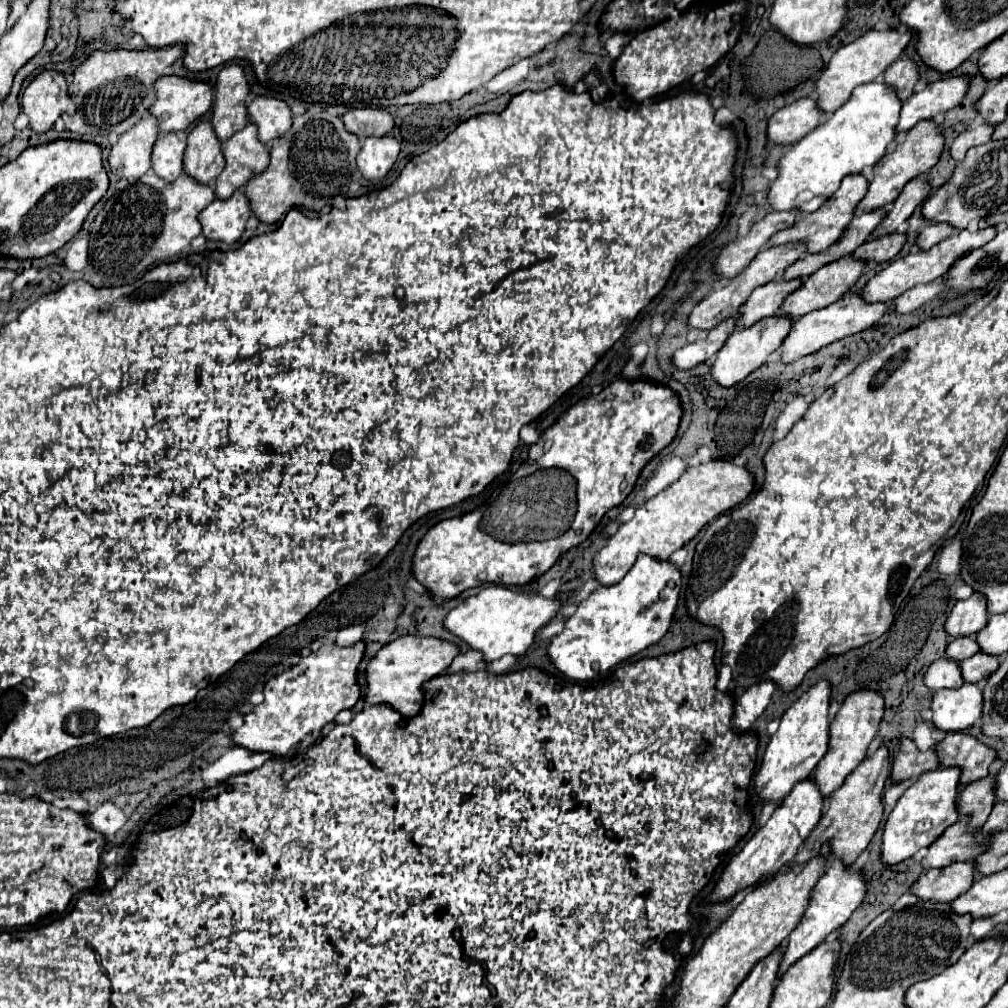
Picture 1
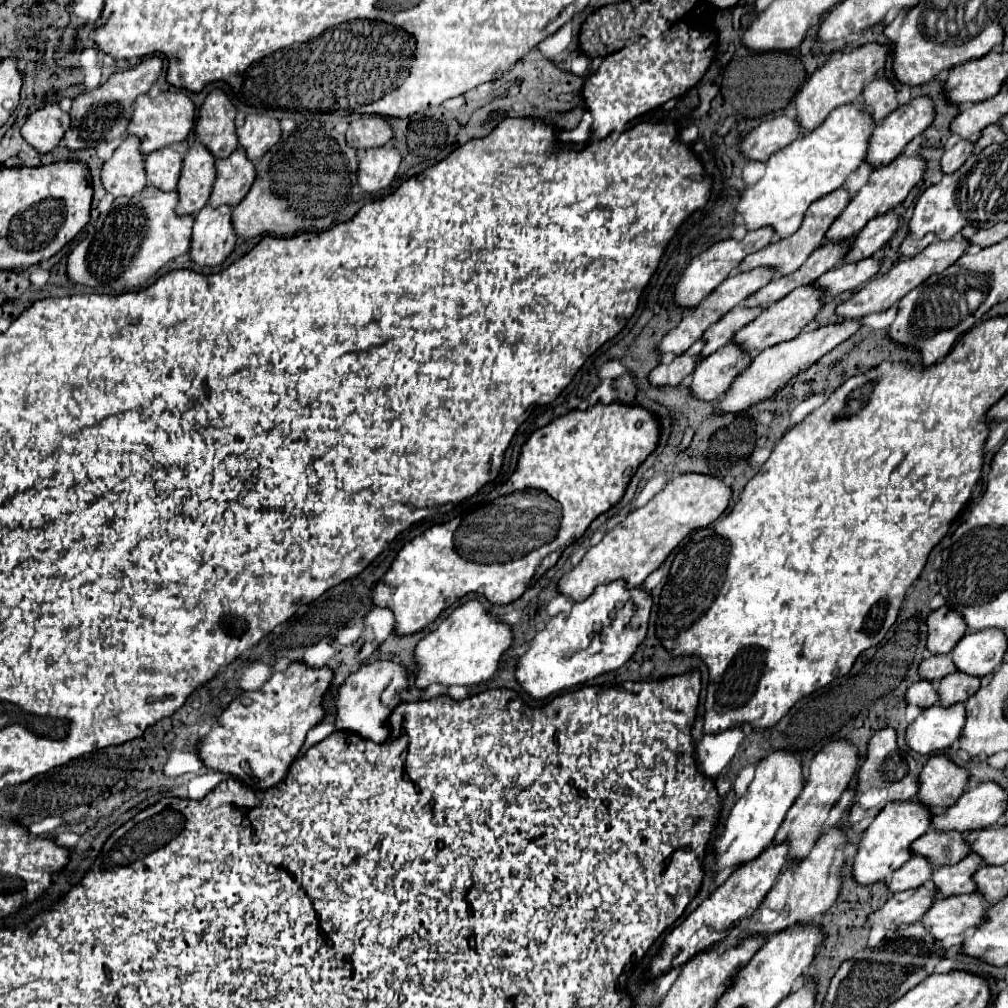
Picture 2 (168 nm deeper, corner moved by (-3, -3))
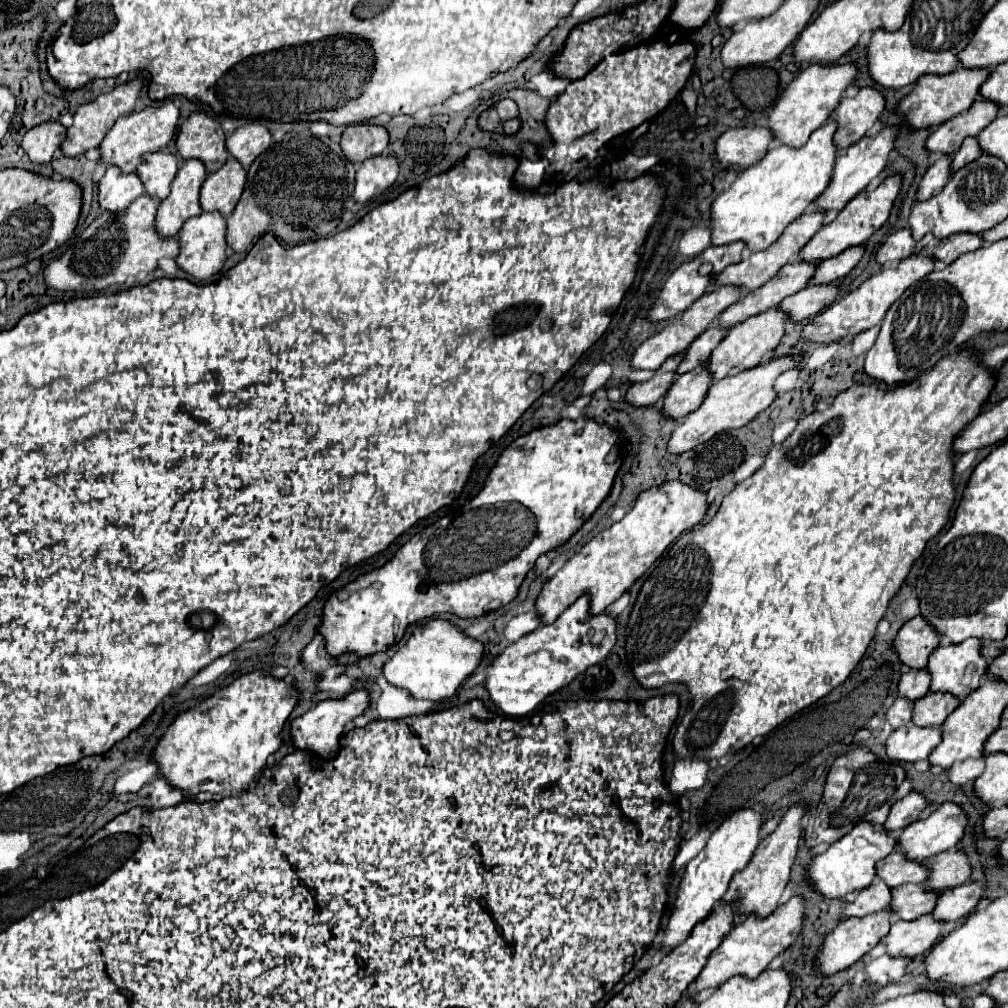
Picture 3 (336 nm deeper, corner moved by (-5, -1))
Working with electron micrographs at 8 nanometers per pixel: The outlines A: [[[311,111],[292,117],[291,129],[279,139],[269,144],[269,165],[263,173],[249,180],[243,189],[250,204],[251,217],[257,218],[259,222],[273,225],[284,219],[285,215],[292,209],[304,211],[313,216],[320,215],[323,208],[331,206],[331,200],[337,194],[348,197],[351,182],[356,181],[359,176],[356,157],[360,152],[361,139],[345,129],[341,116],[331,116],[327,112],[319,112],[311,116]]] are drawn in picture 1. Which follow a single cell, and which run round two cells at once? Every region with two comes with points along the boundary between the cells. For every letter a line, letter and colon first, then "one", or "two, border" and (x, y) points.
A: one

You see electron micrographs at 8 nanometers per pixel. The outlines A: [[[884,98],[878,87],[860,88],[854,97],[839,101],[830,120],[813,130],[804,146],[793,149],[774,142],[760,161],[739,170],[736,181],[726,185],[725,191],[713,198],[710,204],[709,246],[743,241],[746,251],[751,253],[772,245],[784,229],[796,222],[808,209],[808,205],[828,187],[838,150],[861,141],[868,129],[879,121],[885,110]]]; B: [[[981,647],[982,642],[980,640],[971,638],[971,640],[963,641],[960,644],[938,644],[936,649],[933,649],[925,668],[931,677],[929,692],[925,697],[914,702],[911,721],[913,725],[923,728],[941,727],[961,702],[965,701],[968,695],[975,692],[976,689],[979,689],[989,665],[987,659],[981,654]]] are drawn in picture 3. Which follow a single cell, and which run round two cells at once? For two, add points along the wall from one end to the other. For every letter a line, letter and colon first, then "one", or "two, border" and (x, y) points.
A: two, border (830, 119), (836, 126), (832, 142), (839, 149)
B: two, border (929, 692), (950, 692), (960, 702)

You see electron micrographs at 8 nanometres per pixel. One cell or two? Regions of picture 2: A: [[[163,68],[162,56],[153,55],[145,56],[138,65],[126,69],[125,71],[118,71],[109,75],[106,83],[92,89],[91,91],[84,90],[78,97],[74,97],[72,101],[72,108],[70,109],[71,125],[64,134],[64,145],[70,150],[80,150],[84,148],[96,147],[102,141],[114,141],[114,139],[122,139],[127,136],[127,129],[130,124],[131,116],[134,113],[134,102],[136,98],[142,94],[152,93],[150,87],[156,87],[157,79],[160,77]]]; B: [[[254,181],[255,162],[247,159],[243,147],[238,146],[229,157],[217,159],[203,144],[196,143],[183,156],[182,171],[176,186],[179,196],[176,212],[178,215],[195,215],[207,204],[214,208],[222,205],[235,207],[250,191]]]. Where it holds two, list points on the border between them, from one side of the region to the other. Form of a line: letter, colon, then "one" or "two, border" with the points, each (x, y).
A: one
B: two, border (217, 159), (214, 162), (216, 176), (208, 197), (209, 203)

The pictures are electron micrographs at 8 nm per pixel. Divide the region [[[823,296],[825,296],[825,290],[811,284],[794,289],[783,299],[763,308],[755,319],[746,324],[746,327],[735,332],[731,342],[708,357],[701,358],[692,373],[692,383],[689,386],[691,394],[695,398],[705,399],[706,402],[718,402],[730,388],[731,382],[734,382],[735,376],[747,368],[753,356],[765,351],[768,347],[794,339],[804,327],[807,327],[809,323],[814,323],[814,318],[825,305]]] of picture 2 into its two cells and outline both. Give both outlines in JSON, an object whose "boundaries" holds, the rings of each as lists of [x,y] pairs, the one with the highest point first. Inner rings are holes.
{"boundaries":[[[[815,284],[794,289],[783,299],[779,299],[777,302],[763,308],[759,315],[755,316],[755,319],[746,324],[746,327],[735,332],[731,342],[735,342],[744,353],[755,356],[768,347],[777,346],[779,343],[794,339],[804,327],[807,327],[809,323],[814,323],[814,318],[825,305],[823,296],[825,296],[825,290],[815,286]]],[[[729,342],[708,357],[701,358],[692,373],[691,394],[706,402],[718,402],[735,376],[747,368],[752,359],[752,354],[744,353],[735,342]]]]}

